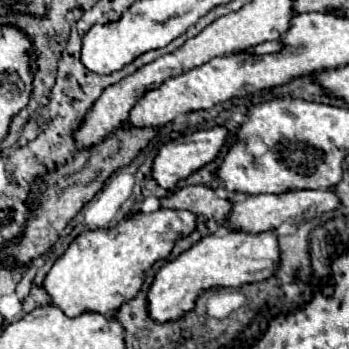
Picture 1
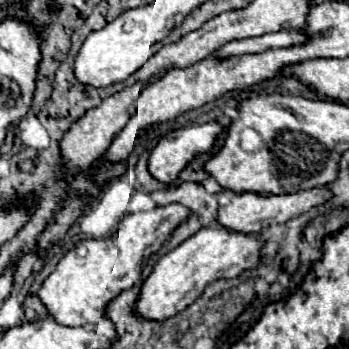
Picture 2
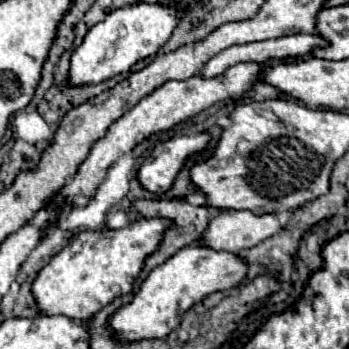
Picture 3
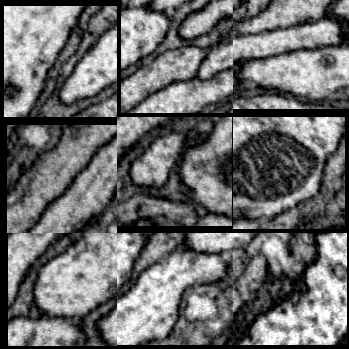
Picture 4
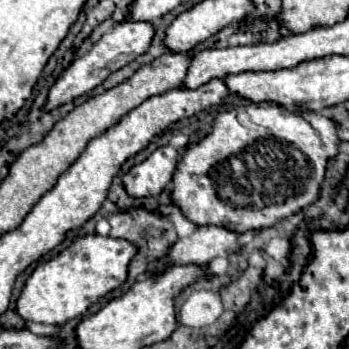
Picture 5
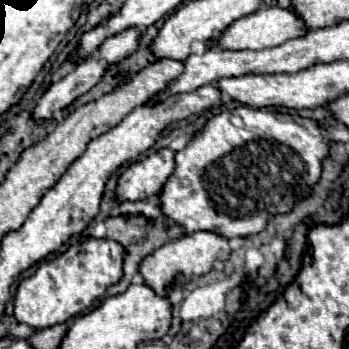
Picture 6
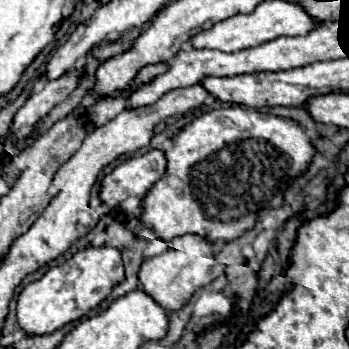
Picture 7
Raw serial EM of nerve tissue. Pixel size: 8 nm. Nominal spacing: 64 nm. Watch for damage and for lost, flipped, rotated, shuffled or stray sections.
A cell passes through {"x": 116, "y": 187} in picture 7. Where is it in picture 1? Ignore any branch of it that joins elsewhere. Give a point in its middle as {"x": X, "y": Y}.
{"x": 180, "y": 158}

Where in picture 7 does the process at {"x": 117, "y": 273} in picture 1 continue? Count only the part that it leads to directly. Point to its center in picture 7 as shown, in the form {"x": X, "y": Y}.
{"x": 70, "y": 290}

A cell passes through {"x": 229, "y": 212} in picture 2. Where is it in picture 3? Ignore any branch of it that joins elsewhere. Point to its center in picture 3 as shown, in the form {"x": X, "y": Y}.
{"x": 230, "y": 231}

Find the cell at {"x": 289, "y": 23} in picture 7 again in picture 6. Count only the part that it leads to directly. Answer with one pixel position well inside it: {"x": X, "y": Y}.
{"x": 272, "y": 26}

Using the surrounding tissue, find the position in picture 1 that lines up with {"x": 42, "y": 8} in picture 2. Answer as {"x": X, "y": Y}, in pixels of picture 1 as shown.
{"x": 44, "y": 0}

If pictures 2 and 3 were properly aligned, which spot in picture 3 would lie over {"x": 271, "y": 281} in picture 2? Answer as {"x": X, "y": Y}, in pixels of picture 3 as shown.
{"x": 275, "y": 292}

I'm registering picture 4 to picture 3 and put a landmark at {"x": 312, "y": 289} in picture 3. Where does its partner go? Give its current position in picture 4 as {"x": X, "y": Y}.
{"x": 309, "y": 284}

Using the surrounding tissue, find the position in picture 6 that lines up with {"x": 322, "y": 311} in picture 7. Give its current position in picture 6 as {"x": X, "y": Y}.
{"x": 316, "y": 308}

